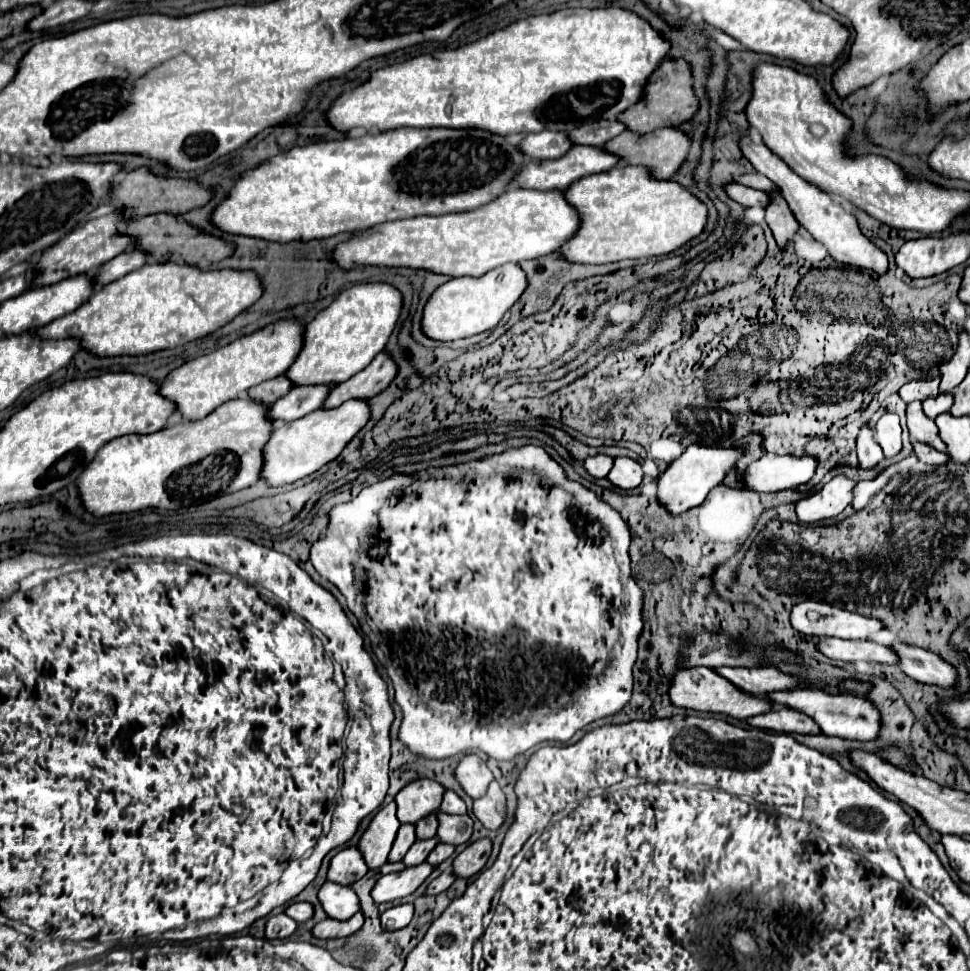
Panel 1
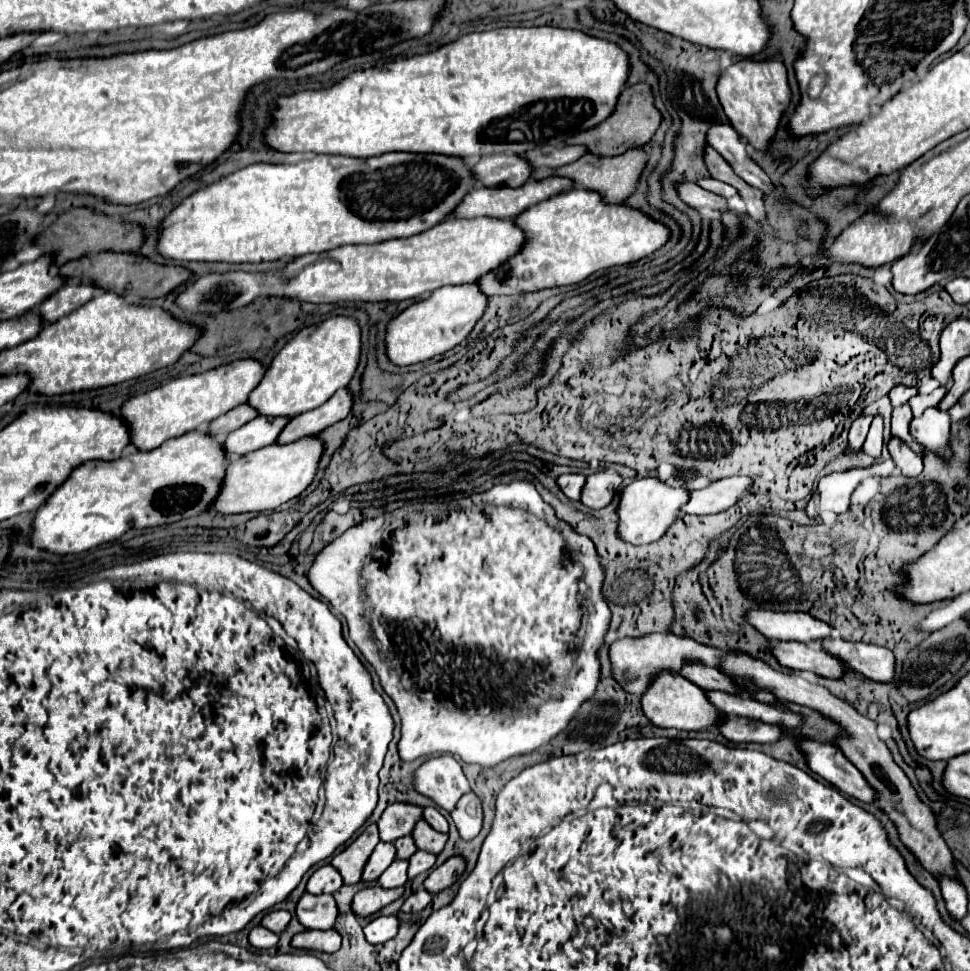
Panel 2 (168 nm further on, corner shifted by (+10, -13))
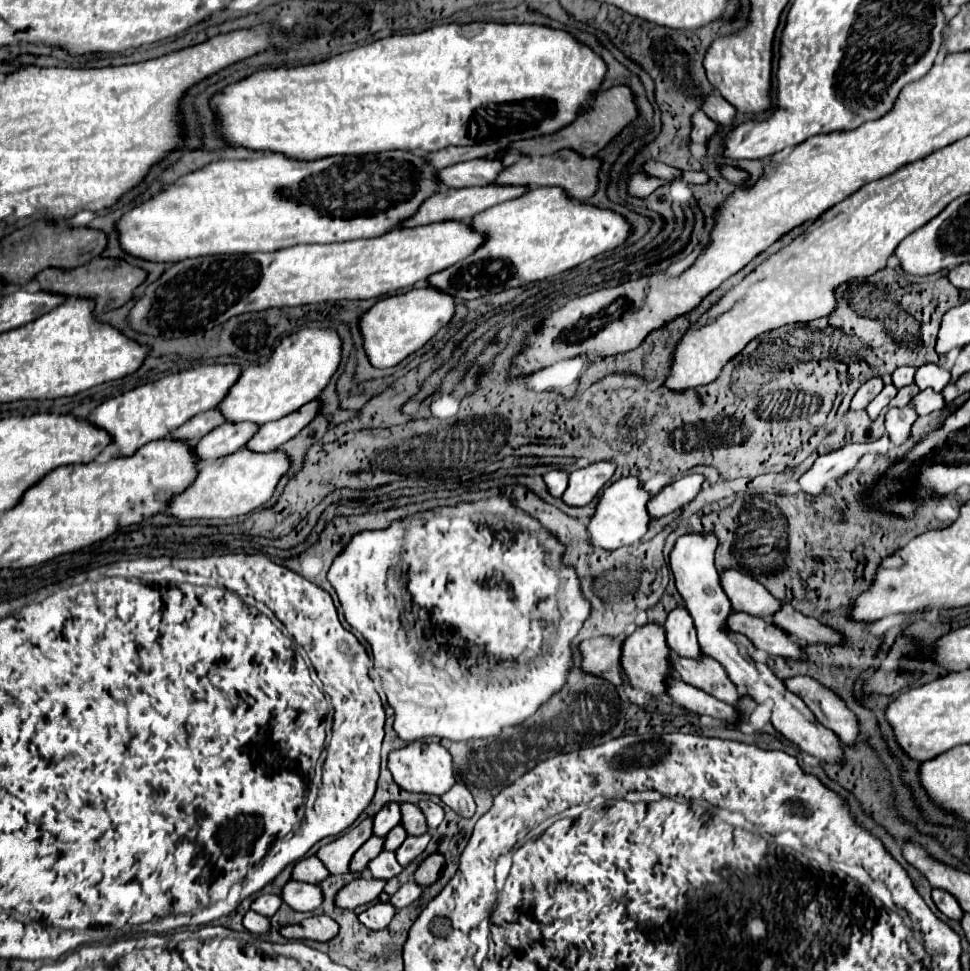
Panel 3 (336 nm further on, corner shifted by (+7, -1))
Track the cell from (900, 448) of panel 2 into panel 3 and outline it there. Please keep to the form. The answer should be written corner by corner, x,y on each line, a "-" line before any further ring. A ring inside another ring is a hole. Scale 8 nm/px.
911,406
903,408
889,408
885,414
885,428
895,446
903,444
909,436
911,424
917,420
917,412

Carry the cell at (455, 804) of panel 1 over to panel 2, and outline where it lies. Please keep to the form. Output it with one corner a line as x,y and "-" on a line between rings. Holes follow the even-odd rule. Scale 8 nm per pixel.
424,808
424,820
434,828
434,830
438,830
438,832
448,832
448,822
446,822
446,818
438,812
438,808

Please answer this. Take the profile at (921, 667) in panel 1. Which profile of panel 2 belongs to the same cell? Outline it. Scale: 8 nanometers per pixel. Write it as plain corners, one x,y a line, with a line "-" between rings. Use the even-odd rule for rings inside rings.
834,634
826,638
824,646
830,654
838,656
848,668
864,674
876,682
892,682
896,674
894,654
888,648
864,644
864,642
846,642

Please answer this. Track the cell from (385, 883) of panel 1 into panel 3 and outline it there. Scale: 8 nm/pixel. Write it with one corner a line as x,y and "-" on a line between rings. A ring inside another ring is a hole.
355,878
353,882
345,884
343,890
337,892
335,906
345,910
355,910
357,906
369,904
371,900
375,900
381,894
383,886
385,882
377,878

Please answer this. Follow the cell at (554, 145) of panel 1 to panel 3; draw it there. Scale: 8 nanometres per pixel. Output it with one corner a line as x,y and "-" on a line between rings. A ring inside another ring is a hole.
475,158
469,162
459,162
439,170
439,180
447,188
483,186
483,184
493,184
501,170
503,170
503,164
499,160

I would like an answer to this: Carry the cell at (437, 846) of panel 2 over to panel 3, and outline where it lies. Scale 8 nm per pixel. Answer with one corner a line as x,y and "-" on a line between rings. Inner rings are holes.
409,802
401,804
401,826
405,828
409,836
419,836
427,832
423,812
415,804
409,804

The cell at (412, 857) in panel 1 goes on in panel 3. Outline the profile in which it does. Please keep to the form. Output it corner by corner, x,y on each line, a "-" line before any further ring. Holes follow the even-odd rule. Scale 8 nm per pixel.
381,852
375,860
371,860
371,864
367,868
373,878
383,878
383,880
397,876
403,870
395,858
395,852

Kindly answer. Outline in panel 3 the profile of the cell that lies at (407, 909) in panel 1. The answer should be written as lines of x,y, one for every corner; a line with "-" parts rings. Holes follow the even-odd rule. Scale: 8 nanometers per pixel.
377,902
377,904
369,906
367,910
363,910
357,918
369,930
383,930
383,928
389,926
389,922
393,920
393,916
395,916
395,908
391,904

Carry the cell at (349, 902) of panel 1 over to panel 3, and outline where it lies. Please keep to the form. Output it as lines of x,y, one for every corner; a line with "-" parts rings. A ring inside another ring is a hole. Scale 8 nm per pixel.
289,880
281,888
281,900
297,912
311,912
317,906
321,906
323,896
321,896
321,888
315,884

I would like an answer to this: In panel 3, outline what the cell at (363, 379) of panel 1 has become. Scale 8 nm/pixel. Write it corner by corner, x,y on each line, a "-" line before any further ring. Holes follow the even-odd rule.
313,400
311,404
305,404
299,408
299,412
291,412
291,416
277,420
275,424
263,424
255,436
245,444
251,452
273,452
293,436
297,436
319,412
319,402

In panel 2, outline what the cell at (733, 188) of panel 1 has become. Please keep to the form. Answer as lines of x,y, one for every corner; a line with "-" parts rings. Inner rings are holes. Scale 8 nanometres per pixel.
684,182
678,186
678,192
680,192
680,198
694,206
694,208
702,208
702,206
708,206
708,208
714,208
714,210
720,210
720,212
726,212
728,210
728,200
718,196
718,194
712,194
704,188
700,188
698,184
692,184
692,182

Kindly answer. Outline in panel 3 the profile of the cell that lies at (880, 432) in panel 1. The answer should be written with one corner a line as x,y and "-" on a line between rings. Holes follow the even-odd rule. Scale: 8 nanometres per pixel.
893,384
883,386
883,390
871,400
871,404
867,404
867,414
871,416
871,420
875,420
879,416
879,412
889,404
889,400
897,394
897,388

